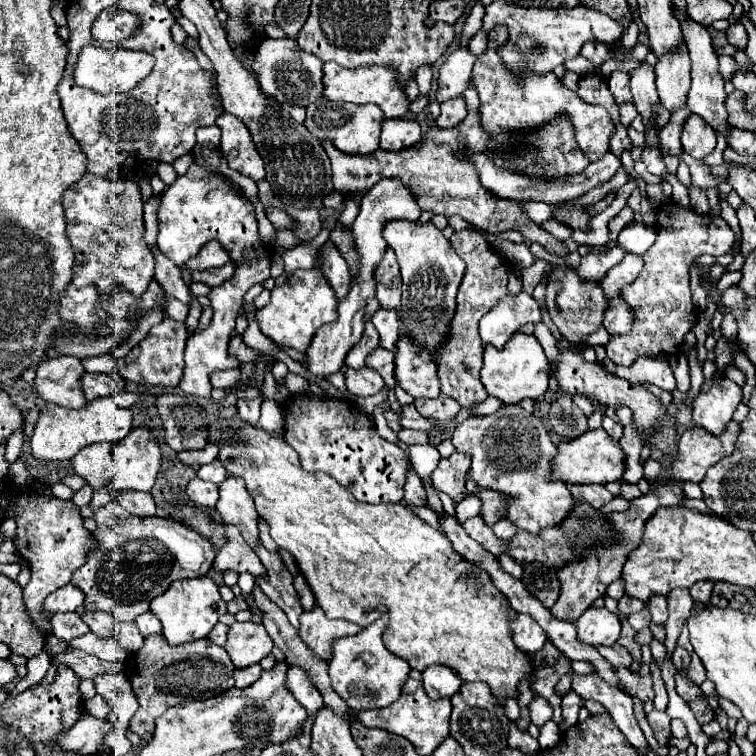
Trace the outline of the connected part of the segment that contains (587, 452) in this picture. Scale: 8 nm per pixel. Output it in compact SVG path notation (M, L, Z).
M600 427L596 431L586 431L582 437L564 441L558 445L558 453L554 455L554 481L566 481L566 485L606 485L610 481L618 481L624 473L624 455L618 441L612 441L606 431Z

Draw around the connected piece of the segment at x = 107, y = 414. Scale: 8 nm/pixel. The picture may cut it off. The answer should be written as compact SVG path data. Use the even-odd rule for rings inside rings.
M98 397L78 411L64 409L56 403L44 403L30 439L32 455L42 461L72 459L86 445L102 443L102 441L110 441L110 443L122 441L130 433L130 429L132 429L130 409L120 409L112 397Z

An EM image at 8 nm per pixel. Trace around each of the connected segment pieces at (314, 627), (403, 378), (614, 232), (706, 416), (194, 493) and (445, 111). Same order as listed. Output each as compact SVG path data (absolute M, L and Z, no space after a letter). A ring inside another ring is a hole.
M314 607L310 613L302 613L300 617L300 639L308 645L314 655L318 655L322 661L330 661L332 657L332 639L342 635L354 635L362 627L350 623L350 621L334 621L324 615L320 607Z
M402 333L400 341L396 343L396 381L398 385L410 393L412 397L426 397L434 399L440 395L440 381L436 373L436 363L428 359L426 353L422 353L420 347L410 341L406 333Z
M625 206L622 211L609 223L610 242L617 239L619 232L626 226L627 223L634 219L634 211Z
M724 377L718 387L700 393L694 399L694 423L708 433L724 433L740 401L742 389Z
M194 477L188 487L186 487L188 497L200 505L200 507L210 507L214 509L214 505L218 503L218 485L210 483L210 481L202 481L198 477Z
M456 97L456 99L450 99L446 103L442 103L442 113L440 117L436 119L436 125L440 129L450 129L458 123L462 123L462 119L468 115L466 111L466 103L462 97Z

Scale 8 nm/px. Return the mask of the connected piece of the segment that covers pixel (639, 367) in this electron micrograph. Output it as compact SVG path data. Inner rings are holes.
M638 357L630 367L618 367L610 359L606 359L606 371L614 373L626 381L632 381L632 383L652 383L664 391L676 389L676 379L674 379L672 369L666 359Z

